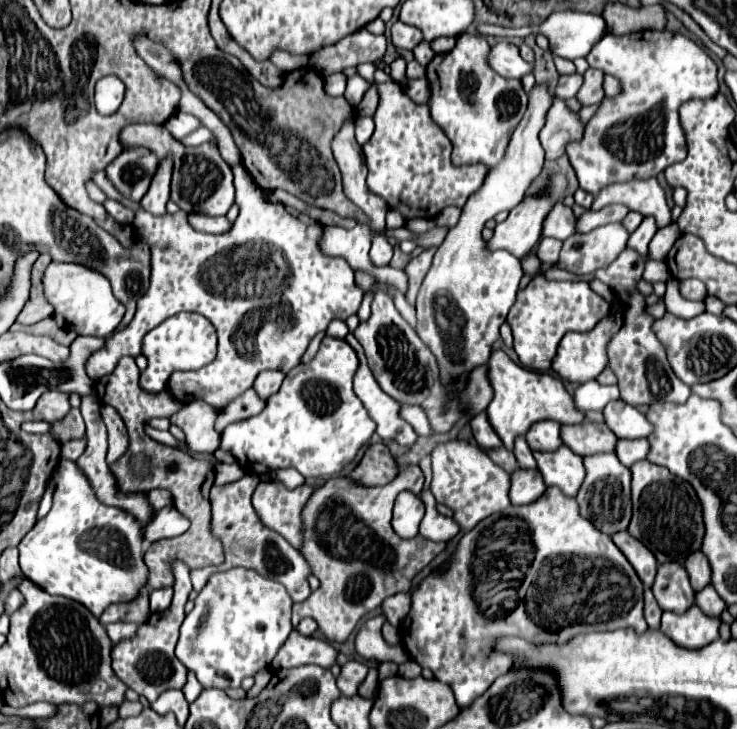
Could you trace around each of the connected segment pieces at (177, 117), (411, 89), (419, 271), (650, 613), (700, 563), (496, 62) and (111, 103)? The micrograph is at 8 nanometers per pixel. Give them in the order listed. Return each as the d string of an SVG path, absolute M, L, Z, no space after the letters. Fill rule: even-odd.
M175 112L167 122L165 122L165 128L171 132L173 138L181 140L185 138L187 134L191 134L193 130L197 130L201 126L201 122L194 116L189 114L183 114L183 112Z
M407 78L405 92L415 104L427 104L427 100L429 100L429 84L425 78L421 78L421 80L409 80Z
M427 248L427 250L423 250L419 256L415 256L415 258L407 264L407 268L405 268L405 274L407 274L407 278L409 278L409 286L407 286L405 300L407 300L411 306L415 306L417 290L419 290L421 280L425 278L425 274L427 274L427 270L429 270L429 262L431 262L433 254L435 254L435 248Z
M651 588L645 590L645 620L649 624L649 628L659 628L659 622L661 622L661 614L663 610L657 606L657 600L653 598L653 592Z
M701 552L689 554L689 558L685 560L685 570L689 574L689 582L693 590L701 590L711 582L711 568L707 558Z
M509 42L495 44L487 56L487 62L505 78L523 78L525 74L533 72L533 64L525 62L519 54L519 48Z
M103 76L95 86L97 110L101 114L113 114L123 102L123 92L123 82L119 82L115 76Z

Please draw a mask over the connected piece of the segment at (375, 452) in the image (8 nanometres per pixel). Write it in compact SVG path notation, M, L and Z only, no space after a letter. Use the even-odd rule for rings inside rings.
M377 442L367 446L361 462L349 474L349 478L363 486L383 486L391 482L395 474L397 474L397 462L389 454L387 446Z

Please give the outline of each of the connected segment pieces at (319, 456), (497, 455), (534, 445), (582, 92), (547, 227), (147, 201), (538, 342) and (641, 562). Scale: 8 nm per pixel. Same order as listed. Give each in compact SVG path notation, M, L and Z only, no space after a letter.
M325 336L315 358L309 364L297 364L291 372L287 372L281 390L267 400L267 406L259 414L233 422L221 432L219 448L229 450L237 458L239 466L249 474L265 474L289 466L297 468L305 478L337 474L355 458L359 448L377 428L363 402L353 392L353 374L357 364L357 356L345 340Z
M499 446L499 448L491 448L491 450L485 450L485 454L495 462L495 464L499 464L499 466L503 466L509 474L513 472L513 470L517 470L519 466L517 466L517 460L513 458L513 452L509 452L505 446Z
M553 420L535 422L535 424L529 428L529 432L525 434L529 448L531 448L531 450L539 450L539 452L557 450L557 448L561 446L559 428L561 428L561 424L557 424L557 422L553 422Z
M589 68L583 74L583 86L577 92L577 100L581 106L593 106L599 104L603 96L603 72Z
M557 202L543 222L543 236L551 236L557 240L565 240L571 234L575 234L575 216L571 208L567 208L563 202Z
M163 158L161 164L157 166L157 172L151 180L151 186L145 194L145 198L141 200L141 206L155 214L155 216L161 216L165 214L165 204L169 200L169 182L171 182L171 172L173 172L173 160L171 158Z
M535 276L523 290L517 292L517 302L513 304L507 320L513 330L513 348L519 362L529 370L549 370L555 356L559 340L567 332L589 332L601 320L611 314L611 304L589 288L589 282L559 282L547 280L545 276Z
M629 532L613 534L611 540L625 554L625 558L631 562L631 566L635 568L635 572L639 574L643 584L651 586L653 578L655 578L655 570L657 570L657 560L653 558L651 550L645 548L641 542L637 542Z

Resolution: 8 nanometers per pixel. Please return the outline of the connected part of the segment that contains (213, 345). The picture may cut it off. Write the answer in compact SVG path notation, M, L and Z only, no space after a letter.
M181 312L167 318L149 334L143 336L141 354L147 358L147 368L145 372L141 372L141 378L139 378L141 388L151 390L151 392L161 392L165 390L171 372L199 370L207 366L209 362L213 362L217 354L217 334L215 334L213 324L209 324L205 316L199 316L195 312Z

